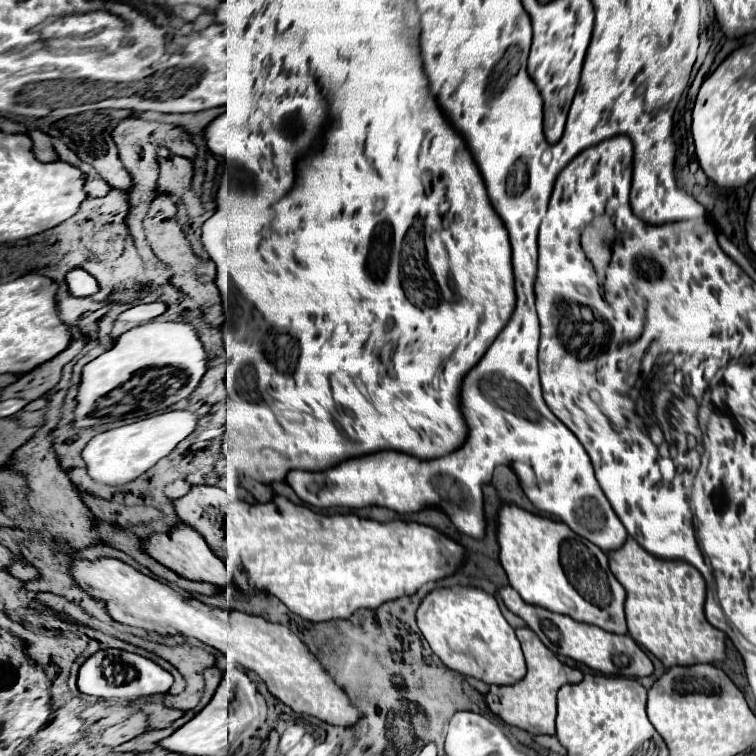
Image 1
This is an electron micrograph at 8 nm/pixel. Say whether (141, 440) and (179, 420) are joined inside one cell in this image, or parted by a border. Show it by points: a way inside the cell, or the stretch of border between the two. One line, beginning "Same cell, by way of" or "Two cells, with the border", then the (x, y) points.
Same cell, by way of (160, 430)

